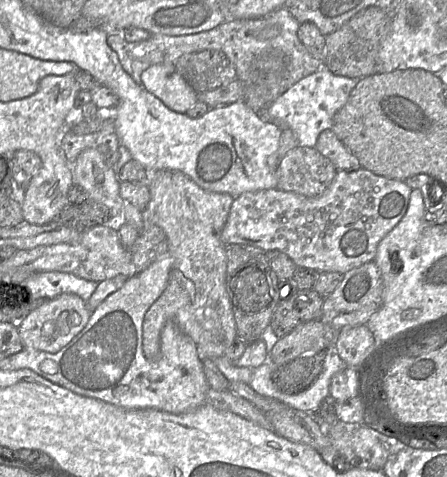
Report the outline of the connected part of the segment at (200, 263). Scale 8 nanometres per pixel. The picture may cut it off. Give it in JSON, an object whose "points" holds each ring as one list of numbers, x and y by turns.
{"points":[[161,169,149,171,150,202,145,216,159,226,168,240,169,255,173,258,169,280,155,306,149,306,143,319,142,340,145,356,156,359,160,352,160,335,164,325,173,321,196,344,198,357,202,360,225,356,238,339,231,300,226,286,226,244,221,241,221,232,226,224,233,197,227,193,203,189,182,172]]}

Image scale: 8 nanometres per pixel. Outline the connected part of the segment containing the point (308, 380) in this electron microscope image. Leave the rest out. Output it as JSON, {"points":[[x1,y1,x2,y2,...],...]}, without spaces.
{"points":[[326,351,301,355,279,367,272,374,274,384,287,394,307,389,323,370]]}

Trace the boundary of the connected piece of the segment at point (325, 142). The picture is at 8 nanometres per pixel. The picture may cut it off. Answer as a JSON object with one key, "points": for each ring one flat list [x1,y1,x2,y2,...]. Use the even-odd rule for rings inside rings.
{"points":[[331,129,320,133,315,147,337,170,354,171,361,168,358,158,346,148]]}

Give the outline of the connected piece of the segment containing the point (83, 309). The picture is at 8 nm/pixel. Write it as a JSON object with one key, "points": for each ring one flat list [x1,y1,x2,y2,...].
{"points":[[70,293,38,303,17,324,24,347,39,351,56,353,68,345,87,325,91,311,87,301]]}

